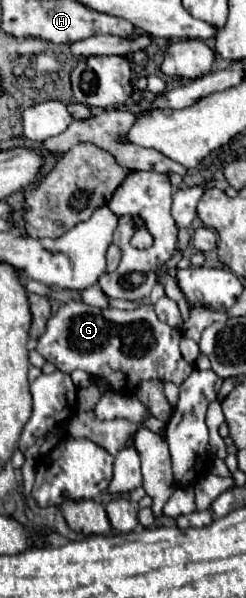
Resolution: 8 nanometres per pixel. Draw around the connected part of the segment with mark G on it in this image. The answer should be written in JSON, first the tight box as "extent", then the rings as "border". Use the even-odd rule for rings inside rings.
{"extent":[37,301,193,395],"border":[[[69,301],[47,321],[47,329],[37,341],[37,351],[63,373],[83,369],[93,377],[103,377],[111,389],[131,395],[147,379],[181,385],[189,377],[193,367],[183,359],[179,339],[181,331],[159,321],[153,305],[121,311]]]}

